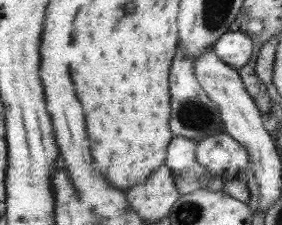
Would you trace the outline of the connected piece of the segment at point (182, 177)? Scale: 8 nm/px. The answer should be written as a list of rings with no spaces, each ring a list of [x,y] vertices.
[[[174,136],[168,147],[165,164],[171,169],[174,183],[181,195],[191,194],[197,190],[224,190],[224,179],[213,176],[196,159],[197,142],[184,136]]]

